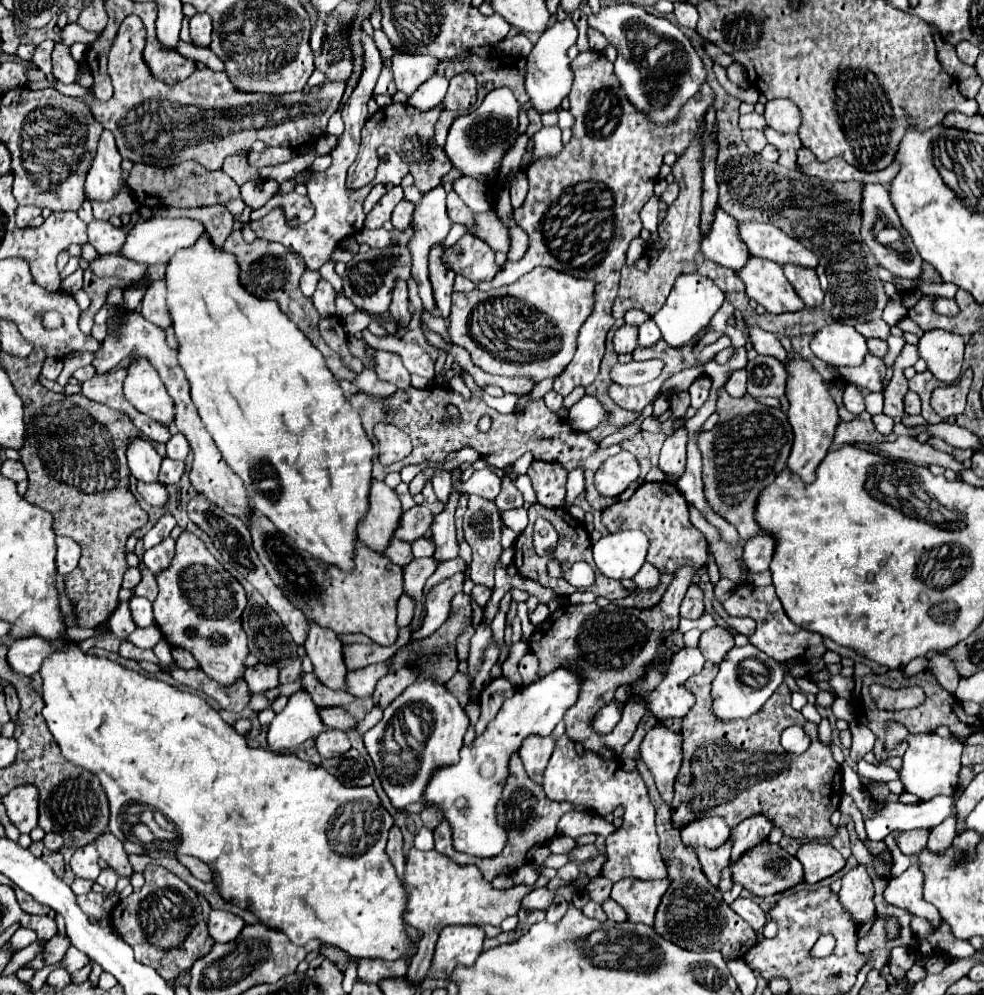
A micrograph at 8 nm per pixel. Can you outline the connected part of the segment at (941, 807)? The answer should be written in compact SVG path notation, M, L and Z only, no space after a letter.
M844 762L840 766L840 774L842 774L842 790L844 794L852 796L856 806L860 808L860 812L864 814L864 822L866 822L866 832L868 832L868 838L878 842L878 840L884 840L892 830L912 830L912 828L926 828L930 830L932 826L938 826L944 818L948 816L954 816L956 822L958 822L958 812L956 812L956 796L934 796L934 800L926 800L926 802L918 802L918 804L902 804L902 802L886 802L886 806L882 810L876 810L876 806L872 804L872 798L866 796L868 790L864 784L860 784L860 778L858 774Z

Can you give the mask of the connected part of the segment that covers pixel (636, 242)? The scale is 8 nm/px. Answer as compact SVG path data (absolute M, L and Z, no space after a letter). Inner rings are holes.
M641 237L633 239L626 253L626 264L634 265L647 251L647 244Z

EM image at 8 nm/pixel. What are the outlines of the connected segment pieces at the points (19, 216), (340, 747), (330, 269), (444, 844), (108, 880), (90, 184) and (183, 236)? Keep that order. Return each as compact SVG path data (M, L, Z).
M18 206L16 208L16 226L24 228L32 218L40 216L42 210L36 206Z
M326 728L316 738L316 750L322 758L336 758L342 756L350 748L350 740L344 732L338 732L334 728Z
M326 262L326 264L320 268L320 276L322 276L324 280L328 280L328 282L334 286L336 292L342 292L342 278L336 274L334 262Z
M442 820L438 824L438 828L434 830L434 848L442 854L446 854L448 858L452 858L458 864L468 864L472 862L472 856L466 856L458 850L454 850L452 846L452 834L450 834L450 824L446 824L446 820Z
M108 866L100 872L98 880L96 880L100 886L104 886L104 892L112 892L116 888L116 882L118 882L118 874L114 870L110 870Z
M104 130L98 140L98 148L90 164L90 170L86 174L88 200L110 200L118 194L120 186L124 184L120 162L122 156L118 154L114 136L110 130Z
M152 218L152 220L136 222L132 230L128 230L126 242L122 244L122 250L118 254L128 260L136 260L138 264L144 264L144 266L164 264L170 260L170 256L176 250L192 246L200 238L202 232L204 232L204 226L192 218L174 218L174 220L172 218Z

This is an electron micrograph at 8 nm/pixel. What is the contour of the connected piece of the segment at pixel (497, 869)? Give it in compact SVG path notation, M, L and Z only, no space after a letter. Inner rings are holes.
M514 752L514 756L510 756L510 776L508 776L508 780L506 780L506 784L502 788L502 800L498 802L498 824L502 824L506 828L508 842L506 842L506 848L498 856L476 858L474 864L482 872L484 880L492 882L494 876L512 874L516 868L530 862L534 852L540 846L548 844L556 836L558 820L570 810L572 810L572 804L550 800L542 792L542 786L534 784L534 780L530 780L530 776L526 776L522 760L520 760L518 752Z

